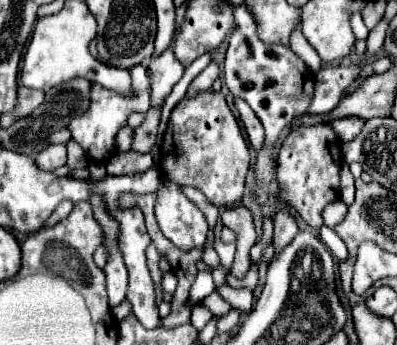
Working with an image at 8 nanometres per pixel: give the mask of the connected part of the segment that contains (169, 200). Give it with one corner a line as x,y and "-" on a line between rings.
160,181
156,201
156,219
162,233
180,249
204,247
208,235
208,223
202,211
190,203
178,185

